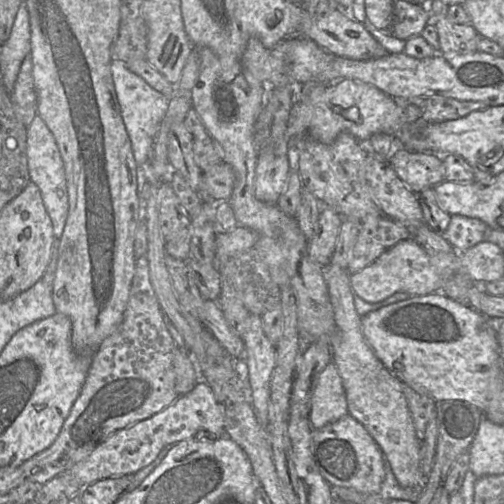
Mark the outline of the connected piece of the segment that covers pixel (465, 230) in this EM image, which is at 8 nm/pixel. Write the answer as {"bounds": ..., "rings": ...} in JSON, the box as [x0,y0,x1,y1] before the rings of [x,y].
{"bounds":[441,215,487,252],"rings":[[[451,215],[447,229],[441,234],[453,248],[463,252],[484,241],[486,229],[487,225],[477,218]]]}

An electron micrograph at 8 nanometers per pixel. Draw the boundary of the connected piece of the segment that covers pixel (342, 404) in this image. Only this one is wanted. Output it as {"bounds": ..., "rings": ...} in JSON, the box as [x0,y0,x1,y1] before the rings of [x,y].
{"bounds":[309,361,348,430],"rings":[[[331,361],[319,374],[311,397],[309,421],[313,430],[333,423],[348,414],[342,379]]]}

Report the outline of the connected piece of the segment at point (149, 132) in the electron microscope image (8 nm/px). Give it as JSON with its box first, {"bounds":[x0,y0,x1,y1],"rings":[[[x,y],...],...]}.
{"bounds":[111,61,170,165],"rings":[[[122,61],[111,62],[111,74],[121,116],[131,140],[134,159],[137,165],[148,165],[154,138],[168,110],[170,97],[152,88],[142,77],[129,70]]]}

